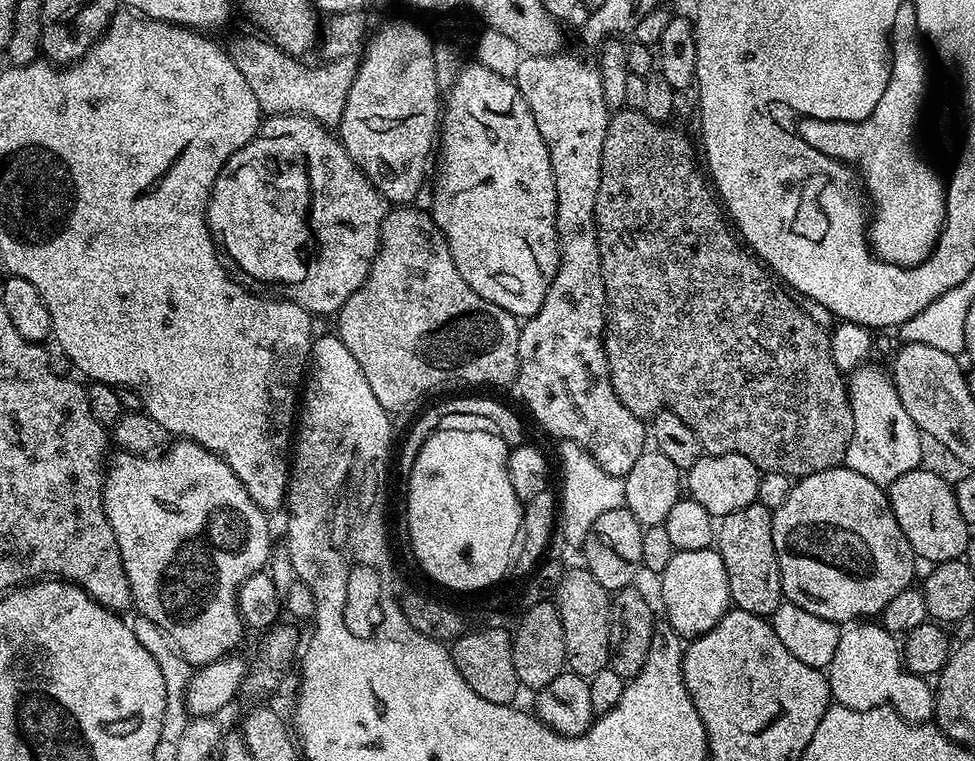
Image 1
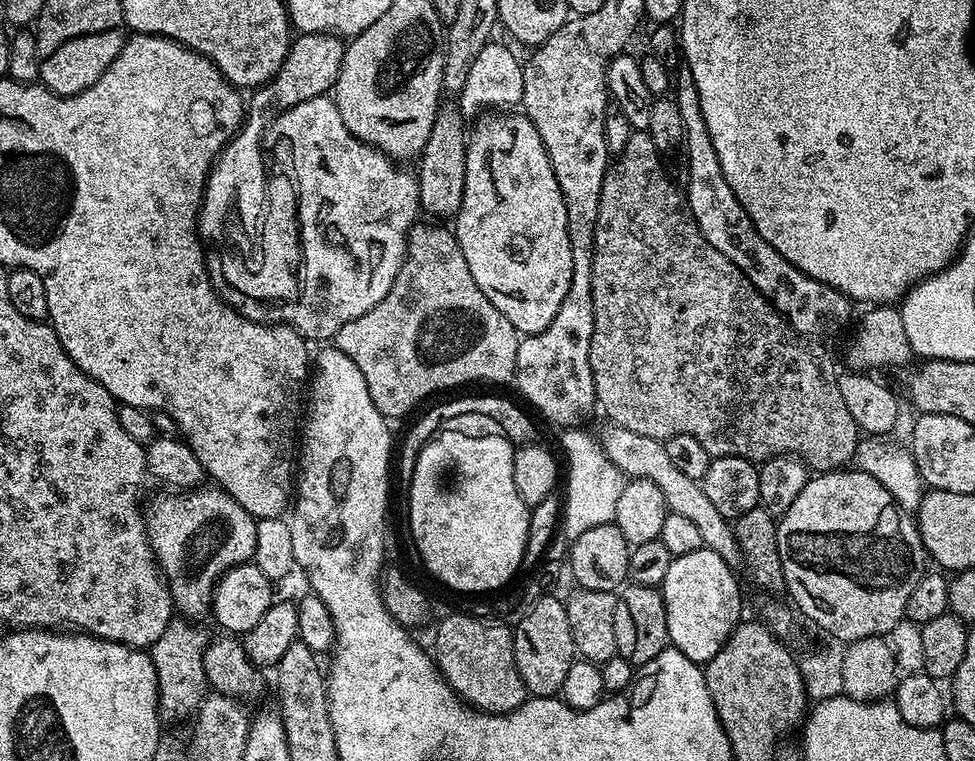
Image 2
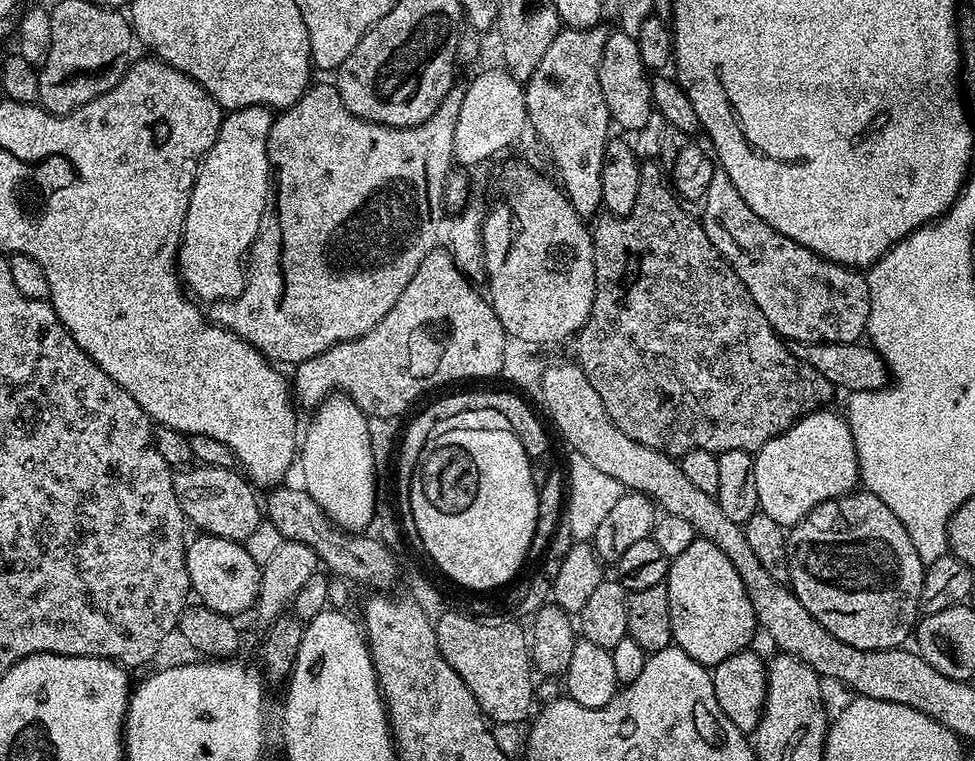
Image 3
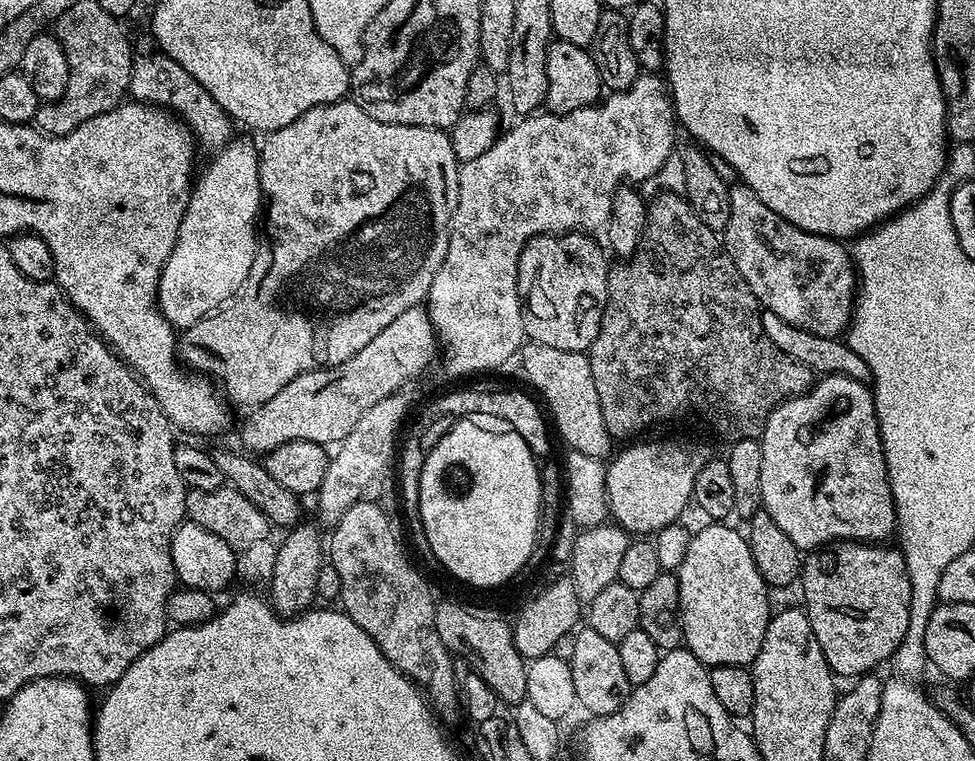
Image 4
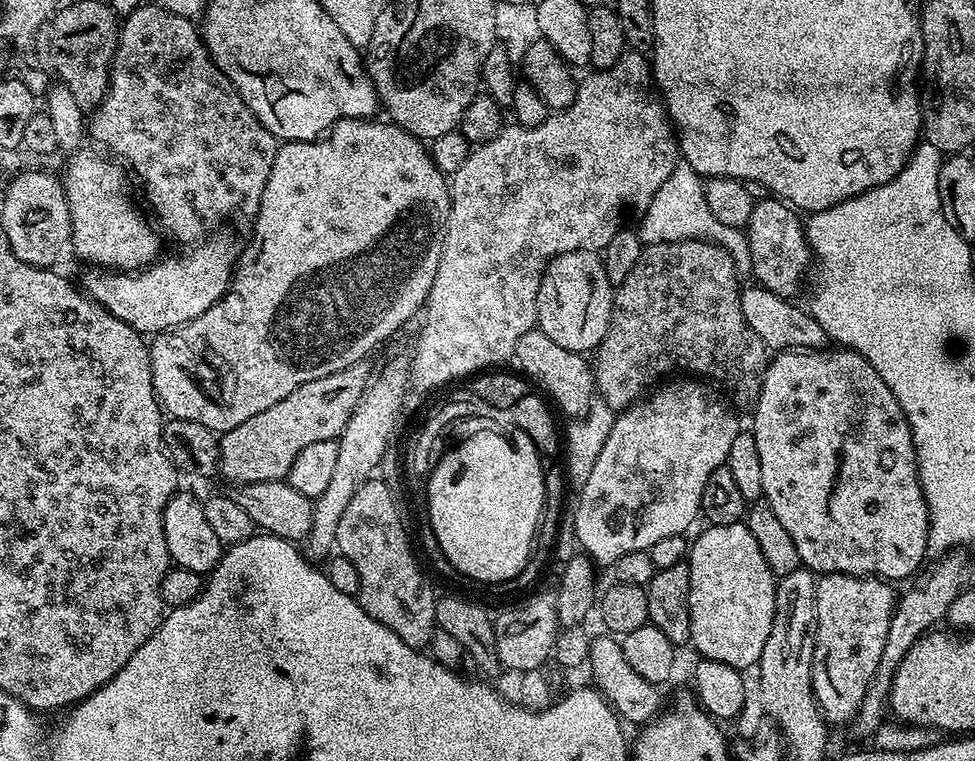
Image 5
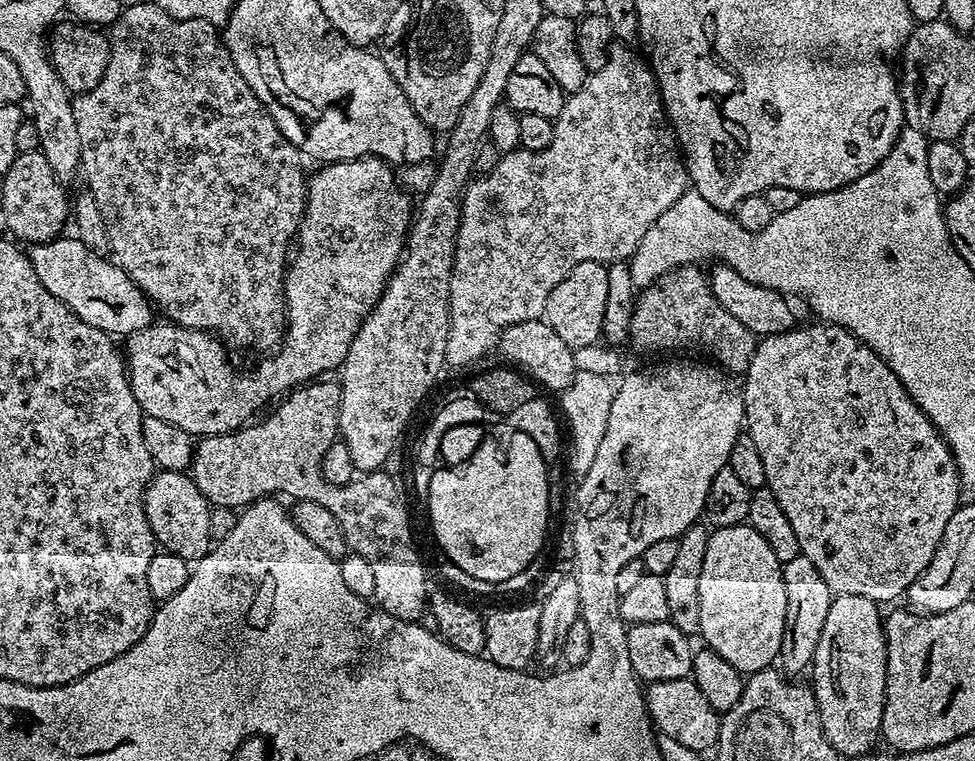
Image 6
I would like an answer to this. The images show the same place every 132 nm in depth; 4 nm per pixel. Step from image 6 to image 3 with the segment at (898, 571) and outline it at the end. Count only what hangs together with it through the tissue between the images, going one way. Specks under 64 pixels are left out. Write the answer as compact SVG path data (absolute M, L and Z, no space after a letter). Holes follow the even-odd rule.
M832 410L812 412L802 417L782 434L772 436L770 442L763 444L754 454L754 486L758 486L759 511L774 518L774 522L785 526L797 524L819 504L851 493L860 484L860 467L852 430L841 413L839 416L836 412L828 411Z

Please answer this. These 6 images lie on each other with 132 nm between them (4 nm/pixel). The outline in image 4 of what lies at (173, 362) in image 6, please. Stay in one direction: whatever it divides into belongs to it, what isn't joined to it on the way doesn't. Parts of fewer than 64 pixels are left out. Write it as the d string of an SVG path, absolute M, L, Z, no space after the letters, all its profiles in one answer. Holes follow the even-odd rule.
M351 98L314 106L306 110L306 114L290 122L290 126L282 126L278 130L267 133L263 140L264 145L261 143L258 148L260 190L266 201L268 236L272 239L272 265L268 268L264 289L249 300L237 299L229 303L226 310L217 310L210 316L202 317L196 324L183 329L178 336L179 359L189 369L215 381L222 389L223 395L233 405L234 403L248 404L247 406L264 404L270 398L274 398L276 393L272 380L280 384L294 382L298 374L315 368L332 368L335 364L354 358L354 354L358 354L358 350L362 350L366 342L382 334L382 330L386 330L386 326L390 326L390 322L394 322L398 314L417 307L427 297L430 286L434 282L434 274L438 274L446 258L448 229L452 227L452 215L458 202L458 186L460 185L460 164L454 154L452 137L445 129L378 122L370 118L366 110L362 110L362 106L358 106Z

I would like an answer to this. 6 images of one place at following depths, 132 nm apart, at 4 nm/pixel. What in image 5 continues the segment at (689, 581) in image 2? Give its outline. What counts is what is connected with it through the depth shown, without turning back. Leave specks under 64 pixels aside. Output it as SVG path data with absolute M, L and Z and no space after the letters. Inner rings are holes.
M747 523L738 524L713 524L705 527L705 532L697 540L691 541L686 557L686 563L690 570L690 641L691 647L696 647L703 659L714 662L726 662L726 666L747 670L748 667L759 665L762 646L766 646L766 638L770 638L770 626L774 622L774 610L776 609L776 582L777 577L772 575L770 566L766 566L766 558L762 558L762 550L758 550L758 542L754 542L754 534L750 534Z

